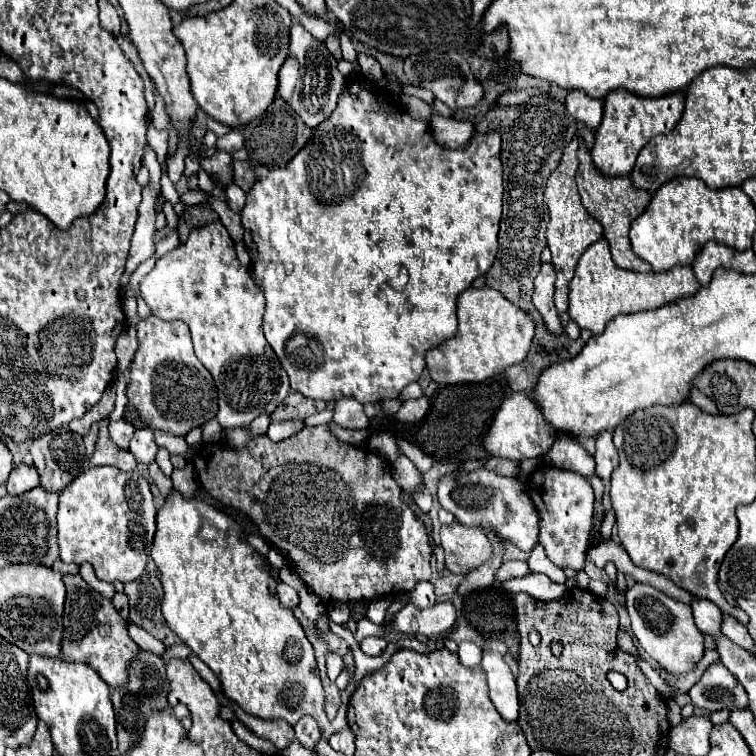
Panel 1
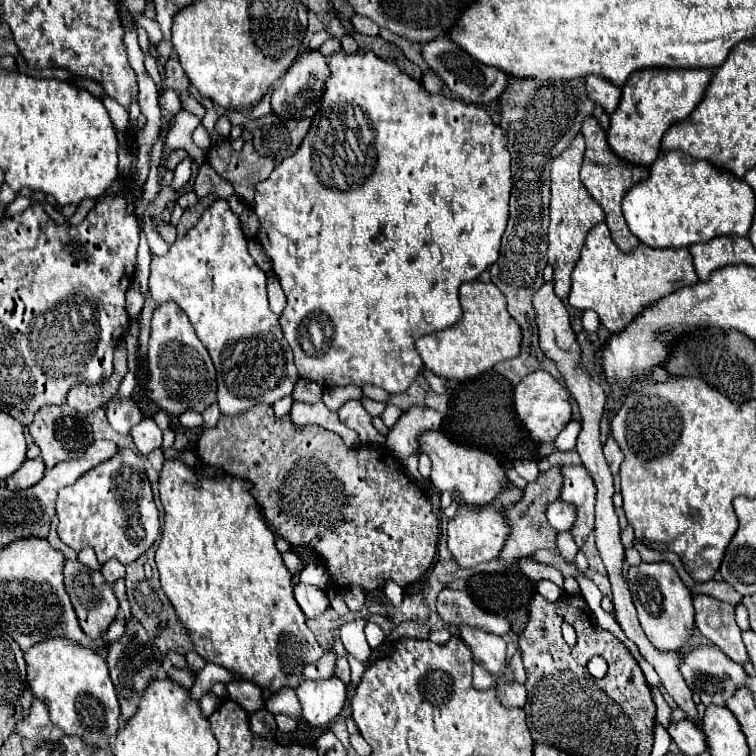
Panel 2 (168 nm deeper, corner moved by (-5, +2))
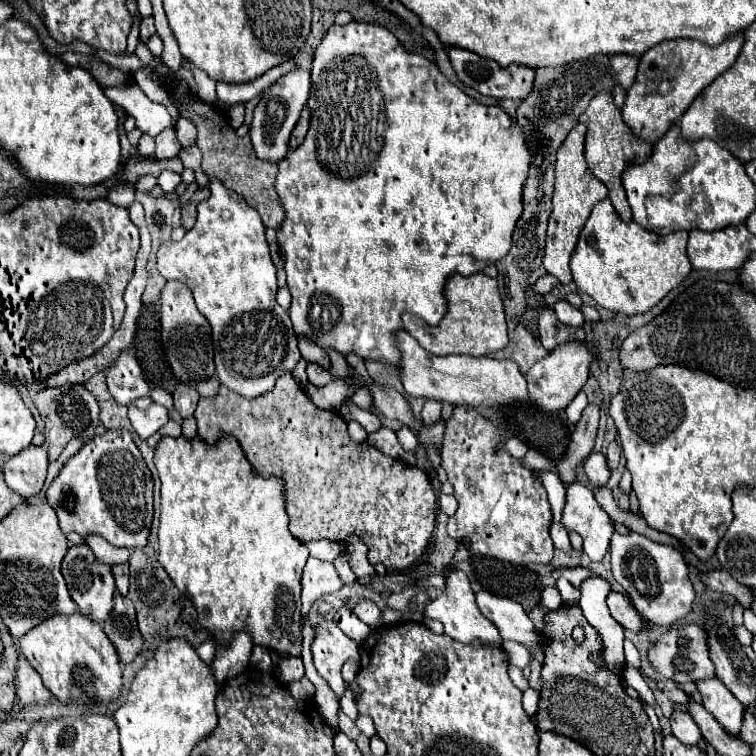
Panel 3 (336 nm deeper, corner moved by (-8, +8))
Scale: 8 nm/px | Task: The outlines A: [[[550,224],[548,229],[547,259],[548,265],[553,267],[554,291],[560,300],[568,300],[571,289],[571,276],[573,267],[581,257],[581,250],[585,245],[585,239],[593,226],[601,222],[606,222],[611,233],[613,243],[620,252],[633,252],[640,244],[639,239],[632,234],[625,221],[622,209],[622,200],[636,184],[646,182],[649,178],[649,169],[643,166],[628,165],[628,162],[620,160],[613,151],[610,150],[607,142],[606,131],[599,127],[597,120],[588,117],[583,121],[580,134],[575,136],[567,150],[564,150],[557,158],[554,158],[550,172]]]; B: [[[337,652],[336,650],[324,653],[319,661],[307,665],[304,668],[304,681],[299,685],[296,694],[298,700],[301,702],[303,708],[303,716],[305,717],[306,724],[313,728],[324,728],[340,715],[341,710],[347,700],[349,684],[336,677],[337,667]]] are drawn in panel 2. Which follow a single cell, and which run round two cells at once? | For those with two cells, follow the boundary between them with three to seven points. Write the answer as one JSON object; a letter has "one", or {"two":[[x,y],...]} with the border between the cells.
{"A":{"two":[[580,132],[585,148],[580,165],[579,179],[592,199],[604,212],[605,221]]},"B":{"two":[[335,677],[330,676],[324,680],[308,678],[305,680]]}}

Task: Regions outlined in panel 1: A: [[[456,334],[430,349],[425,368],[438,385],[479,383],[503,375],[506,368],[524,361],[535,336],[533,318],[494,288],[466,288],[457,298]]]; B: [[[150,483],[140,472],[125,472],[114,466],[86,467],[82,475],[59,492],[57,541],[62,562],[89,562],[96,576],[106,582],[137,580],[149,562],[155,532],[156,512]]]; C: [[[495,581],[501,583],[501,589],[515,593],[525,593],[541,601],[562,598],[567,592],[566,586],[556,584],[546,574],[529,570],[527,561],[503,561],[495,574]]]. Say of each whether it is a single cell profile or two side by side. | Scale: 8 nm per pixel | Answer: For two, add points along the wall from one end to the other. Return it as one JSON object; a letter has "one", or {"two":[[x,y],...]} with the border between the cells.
{"A":"one","B":"one","C":{"two":[[530,571],[523,576],[510,578],[501,583]]}}

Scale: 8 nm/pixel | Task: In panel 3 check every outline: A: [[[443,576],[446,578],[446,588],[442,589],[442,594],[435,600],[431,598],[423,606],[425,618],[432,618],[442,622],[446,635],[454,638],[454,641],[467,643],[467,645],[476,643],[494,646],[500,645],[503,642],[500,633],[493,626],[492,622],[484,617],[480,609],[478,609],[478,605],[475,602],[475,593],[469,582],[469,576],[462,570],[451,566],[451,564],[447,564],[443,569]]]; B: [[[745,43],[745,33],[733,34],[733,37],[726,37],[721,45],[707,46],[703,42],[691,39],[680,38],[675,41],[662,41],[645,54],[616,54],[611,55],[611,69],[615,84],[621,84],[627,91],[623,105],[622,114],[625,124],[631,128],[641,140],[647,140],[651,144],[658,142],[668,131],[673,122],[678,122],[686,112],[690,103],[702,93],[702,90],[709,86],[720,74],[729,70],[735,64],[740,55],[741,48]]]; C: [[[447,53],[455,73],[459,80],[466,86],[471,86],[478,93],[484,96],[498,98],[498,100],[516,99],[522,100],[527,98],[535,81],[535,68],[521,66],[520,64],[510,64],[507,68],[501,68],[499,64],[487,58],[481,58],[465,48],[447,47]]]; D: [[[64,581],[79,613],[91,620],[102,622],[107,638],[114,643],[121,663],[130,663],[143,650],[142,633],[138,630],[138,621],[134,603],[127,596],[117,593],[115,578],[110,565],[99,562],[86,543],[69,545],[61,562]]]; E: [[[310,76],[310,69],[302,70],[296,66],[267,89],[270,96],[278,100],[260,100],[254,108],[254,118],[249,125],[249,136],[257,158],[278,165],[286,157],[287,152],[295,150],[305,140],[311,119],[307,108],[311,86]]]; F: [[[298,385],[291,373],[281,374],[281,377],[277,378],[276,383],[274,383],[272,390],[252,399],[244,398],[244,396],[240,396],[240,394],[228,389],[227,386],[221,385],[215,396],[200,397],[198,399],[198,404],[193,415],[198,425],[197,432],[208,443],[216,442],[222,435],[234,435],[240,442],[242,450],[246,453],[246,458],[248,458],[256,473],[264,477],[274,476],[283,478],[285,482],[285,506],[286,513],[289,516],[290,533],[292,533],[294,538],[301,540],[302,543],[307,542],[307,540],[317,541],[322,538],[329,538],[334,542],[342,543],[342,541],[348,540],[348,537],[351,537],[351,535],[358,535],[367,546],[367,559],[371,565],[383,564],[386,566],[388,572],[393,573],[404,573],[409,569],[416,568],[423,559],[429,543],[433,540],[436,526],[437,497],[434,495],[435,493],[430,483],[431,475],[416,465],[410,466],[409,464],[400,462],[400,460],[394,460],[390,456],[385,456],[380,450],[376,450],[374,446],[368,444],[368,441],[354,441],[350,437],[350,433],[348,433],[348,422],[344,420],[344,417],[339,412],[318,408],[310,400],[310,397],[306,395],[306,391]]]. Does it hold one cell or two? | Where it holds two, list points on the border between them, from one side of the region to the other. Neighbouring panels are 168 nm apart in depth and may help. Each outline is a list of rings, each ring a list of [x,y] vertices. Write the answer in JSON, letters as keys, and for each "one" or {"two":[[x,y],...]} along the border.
{"A":"one","B":{"two":[[641,55],[638,60],[635,79],[627,90]]},"C":"one","D":{"two":[[116,592],[113,595],[113,605],[108,616],[101,621]]},"E":{"two":[[306,107],[299,113],[299,118],[289,135],[289,150]]},"F":"one"}

